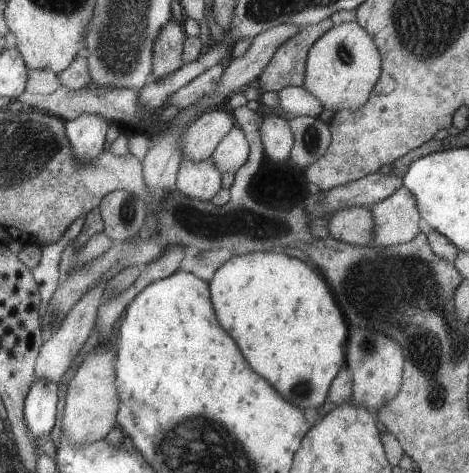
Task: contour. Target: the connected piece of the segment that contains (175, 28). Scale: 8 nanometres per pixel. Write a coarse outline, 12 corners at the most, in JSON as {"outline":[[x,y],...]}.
{"outline":[[167,22],[154,43],[151,81],[173,74],[181,61],[185,33]]}

